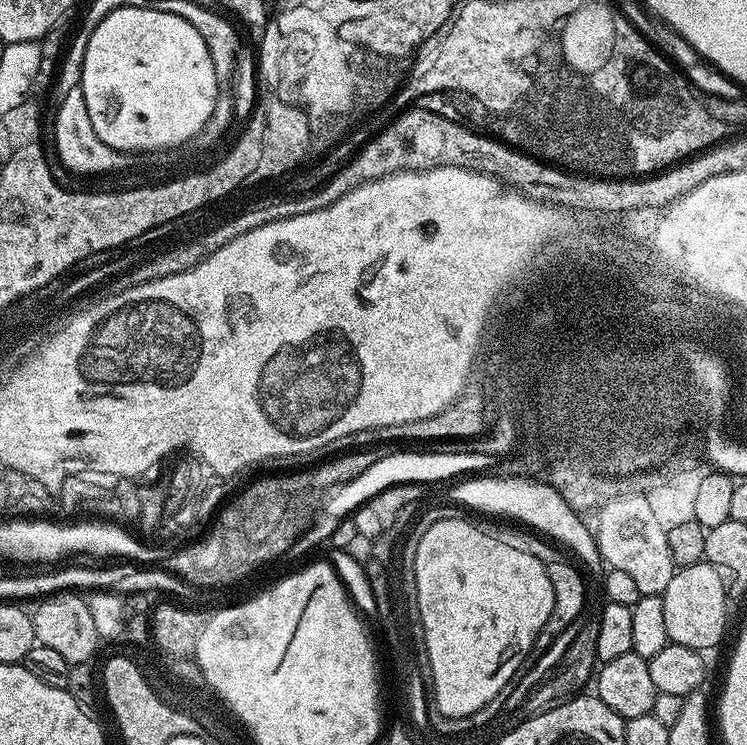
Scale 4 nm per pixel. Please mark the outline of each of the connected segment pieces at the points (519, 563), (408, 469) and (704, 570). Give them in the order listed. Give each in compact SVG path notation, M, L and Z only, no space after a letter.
M455 518L452 520L434 523L428 529L423 543L418 543L416 557L414 558L414 574L416 575L416 593L418 594L418 610L421 612L422 630L425 636L426 654L429 656L430 669L434 678L434 697L439 710L444 715L452 719L466 719L476 712L482 710L494 699L502 686L506 686L515 672L522 664L522 660L528 655L528 651L534 646L542 626L550 618L550 610L554 610L554 590L550 587L550 578L545 561L540 561L537 553L532 551L516 550L511 546L506 546L495 535L487 536L480 528L475 528L468 520Z
M467 450L450 453L448 465L436 464L432 466L430 466L430 456L426 452L392 452L389 456L381 454L378 462L367 467L362 474L358 475L358 478L346 482L345 485L332 492L330 505L332 504L333 519L351 517L355 509L367 505L375 495L381 494L388 487L396 487L399 484L423 484L426 486L432 482L435 475L449 475L452 478L455 471L463 471L468 474L477 467L477 464L478 457Z
M701 562L677 570L662 595L666 606L666 634L671 643L705 650L723 638L724 627L728 624L730 597L714 565Z

